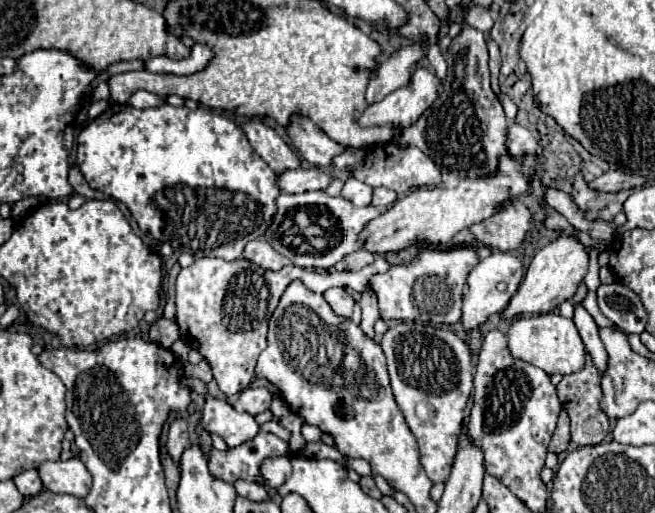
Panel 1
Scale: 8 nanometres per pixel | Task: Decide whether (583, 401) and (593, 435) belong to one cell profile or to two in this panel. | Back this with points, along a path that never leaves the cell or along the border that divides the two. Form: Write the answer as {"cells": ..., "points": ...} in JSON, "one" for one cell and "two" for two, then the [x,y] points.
{"cells":"one","points":[[584,426]]}

